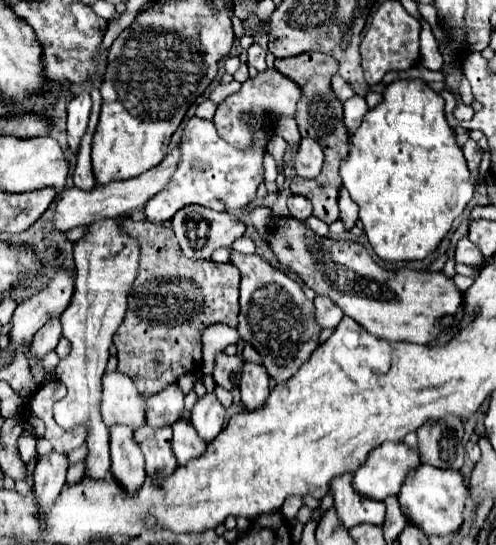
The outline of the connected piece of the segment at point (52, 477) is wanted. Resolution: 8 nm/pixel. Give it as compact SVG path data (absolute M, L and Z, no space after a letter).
M51 452L43 456L35 470L33 470L33 498L37 500L39 510L49 510L61 488L65 486L65 470L67 470L67 456Z

